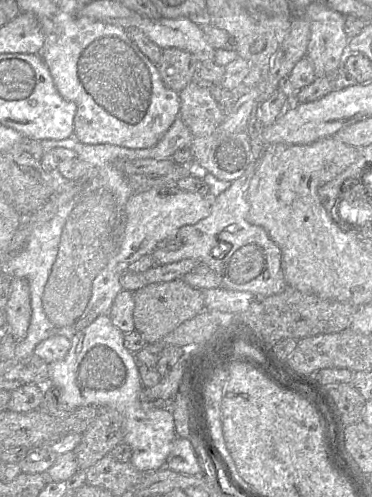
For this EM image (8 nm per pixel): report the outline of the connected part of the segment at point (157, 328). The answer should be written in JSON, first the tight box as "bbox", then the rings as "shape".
{"bbox":[133,279,205,344],"shape":[[[182,279],[149,284],[133,292],[133,296],[134,327],[143,336],[147,344],[158,343],[183,322],[205,310],[201,290],[190,286]]]}

